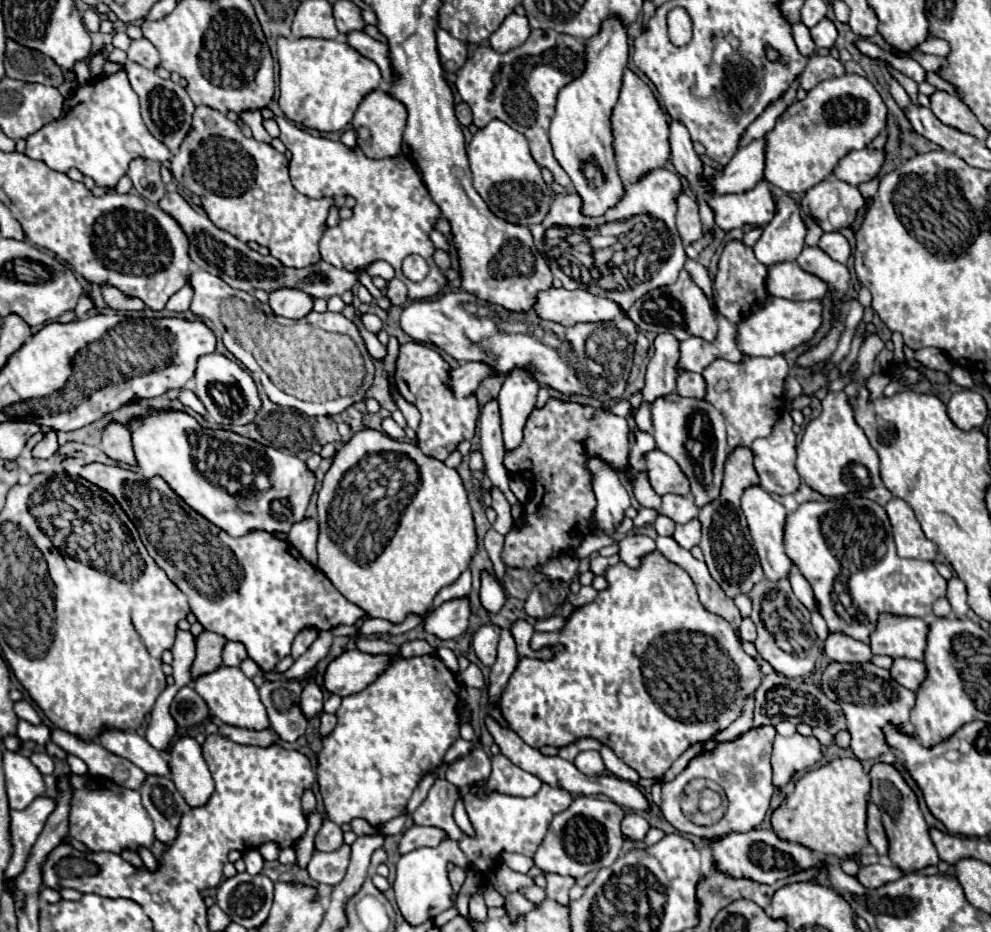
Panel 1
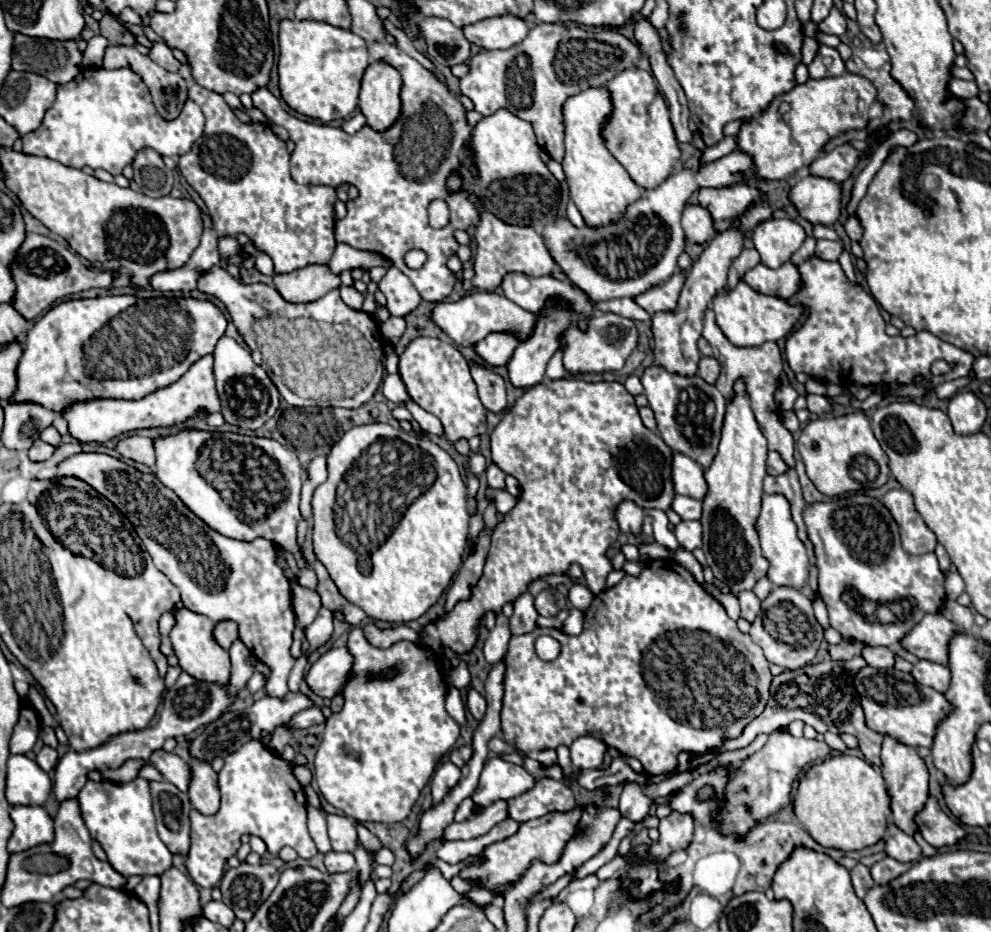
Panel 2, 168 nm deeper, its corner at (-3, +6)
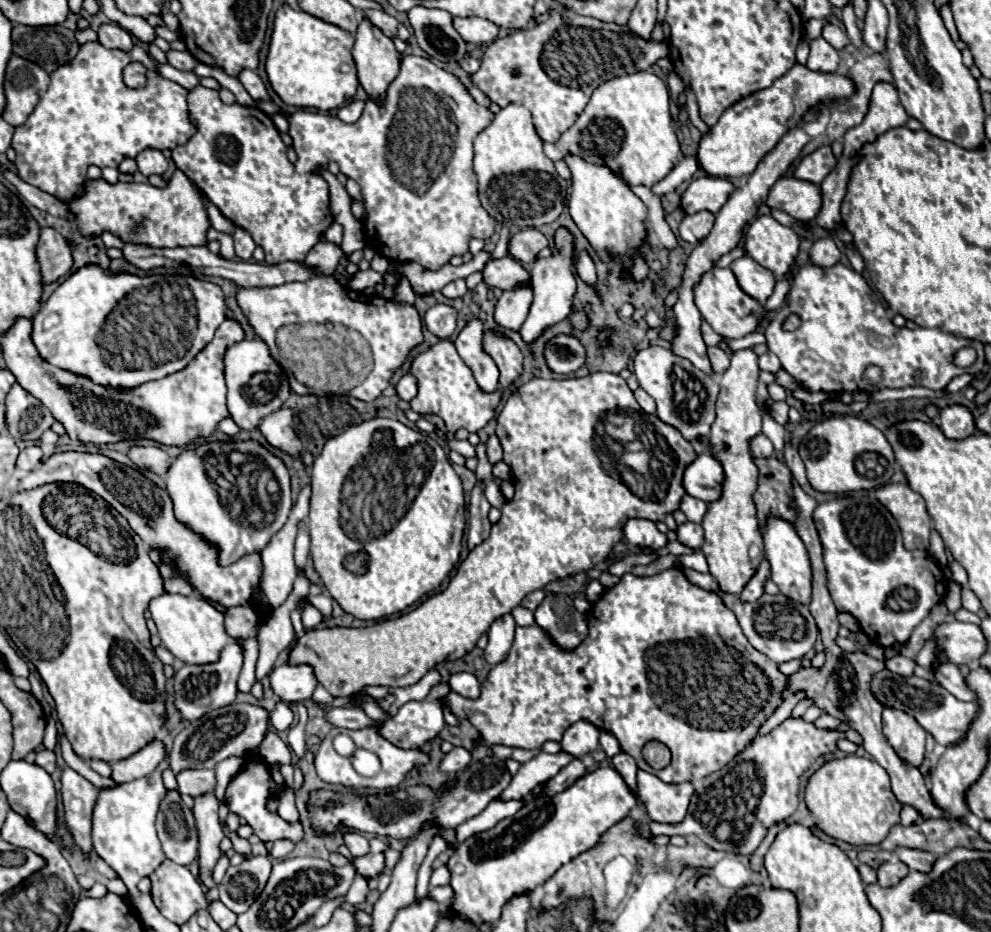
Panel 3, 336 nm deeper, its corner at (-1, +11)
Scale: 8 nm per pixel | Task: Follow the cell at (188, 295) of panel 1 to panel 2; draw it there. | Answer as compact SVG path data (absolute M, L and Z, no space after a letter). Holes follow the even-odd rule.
M196 83L190 85L188 95L202 109L202 113L206 117L206 127L204 127L202 137L192 145L192 149L186 155L180 155L178 169L180 169L182 177L190 183L190 187L194 191L198 191L198 195L204 199L208 213L212 217L212 229L208 229L202 235L198 249L192 253L190 261L184 267L176 269L176 271L168 271L168 273L156 273L156 277L152 277L152 281L150 281L152 289L162 291L162 293L174 291L174 293L182 293L182 295L188 295L190 291L194 291L196 283L200 279L200 273L204 273L212 265L216 265L216 263L210 263L210 253L212 251L216 253L216 239L222 235L246 233L254 241L256 249L270 255L270 259L274 261L274 273L290 273L290 271L302 269L306 265L328 265L328 261L336 249L334 203L338 201L338 197L336 197L334 187L298 185L296 181L292 181L290 169L288 169L290 153L286 151L286 143L280 141L268 125L242 123L234 115L234 111L226 105L222 95L212 93Z

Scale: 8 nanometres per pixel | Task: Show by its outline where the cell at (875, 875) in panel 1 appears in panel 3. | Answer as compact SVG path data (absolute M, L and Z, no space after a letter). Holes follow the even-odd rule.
M886 862L882 868L878 868L878 884L880 886L894 886L908 874L908 868L904 862Z

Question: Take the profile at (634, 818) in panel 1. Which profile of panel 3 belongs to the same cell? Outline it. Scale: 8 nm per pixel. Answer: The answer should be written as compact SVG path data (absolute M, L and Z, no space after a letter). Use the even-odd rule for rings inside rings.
M620 752L612 758L612 766L622 774L622 778L626 780L626 784L630 784L632 790L636 790L636 772L638 772L638 766L634 762L634 758L626 752Z

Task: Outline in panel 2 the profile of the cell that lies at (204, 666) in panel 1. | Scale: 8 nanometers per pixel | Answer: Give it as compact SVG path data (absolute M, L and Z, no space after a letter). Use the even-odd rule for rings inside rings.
M220 621L214 627L214 639L222 649L230 649L232 641L238 639L238 631L236 631L236 623L234 621Z

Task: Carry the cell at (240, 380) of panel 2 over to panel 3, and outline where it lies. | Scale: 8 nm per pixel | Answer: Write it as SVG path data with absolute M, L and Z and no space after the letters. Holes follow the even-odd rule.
M242 340L226 350L226 384L228 384L228 410L232 420L242 430L254 430L262 416L278 410L292 394L288 376L280 364L272 358L270 348L264 340Z

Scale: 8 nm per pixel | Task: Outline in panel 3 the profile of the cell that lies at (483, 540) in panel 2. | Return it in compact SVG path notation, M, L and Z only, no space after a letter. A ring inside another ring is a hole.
M476 482L470 494L470 506L468 506L468 514L470 514L470 532L468 532L468 548L474 548L478 544L484 542L484 538L488 538L492 524L488 522L488 510L490 504L484 496L484 482Z

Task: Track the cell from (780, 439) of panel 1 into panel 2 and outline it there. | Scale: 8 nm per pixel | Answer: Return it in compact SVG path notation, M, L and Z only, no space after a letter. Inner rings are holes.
M770 451L770 453L768 453L766 469L768 469L768 475L778 477L778 475L782 475L782 473L786 473L786 471L788 471L788 465L786 465L786 463L784 463L784 459L780 457L780 453Z

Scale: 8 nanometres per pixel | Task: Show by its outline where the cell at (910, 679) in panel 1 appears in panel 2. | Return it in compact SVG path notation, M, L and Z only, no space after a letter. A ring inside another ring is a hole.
M924 659L914 663L912 677L920 685L932 687L932 689L936 689L940 693L948 687L948 681L950 681L950 673L948 673L946 665L940 665L940 663L934 663L934 661L924 661Z

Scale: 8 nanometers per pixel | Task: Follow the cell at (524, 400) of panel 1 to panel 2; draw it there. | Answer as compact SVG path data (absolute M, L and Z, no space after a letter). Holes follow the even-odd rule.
M548 309L548 313L540 313L540 321L536 323L536 333L532 333L532 337L528 341L520 343L514 349L514 355L506 365L508 379L516 389L530 389L530 387L544 381L546 365L548 365L550 357L556 353L558 337L568 327L568 321L572 321L572 313L568 313L568 309Z

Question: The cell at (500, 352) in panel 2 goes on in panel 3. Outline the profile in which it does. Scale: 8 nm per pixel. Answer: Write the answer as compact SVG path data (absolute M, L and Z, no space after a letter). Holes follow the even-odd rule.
M522 282L516 288L506 290L498 298L494 318L500 326L510 328L510 330L518 330L528 316L530 304L532 304L532 284Z

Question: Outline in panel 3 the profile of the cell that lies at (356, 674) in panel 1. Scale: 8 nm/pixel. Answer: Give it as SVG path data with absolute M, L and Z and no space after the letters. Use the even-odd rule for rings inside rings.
M282 664L282 666L276 666L270 672L270 688L282 702L304 702L304 700L312 698L312 692L314 692L316 684L318 684L318 680L314 680L314 672L312 672L310 666Z

